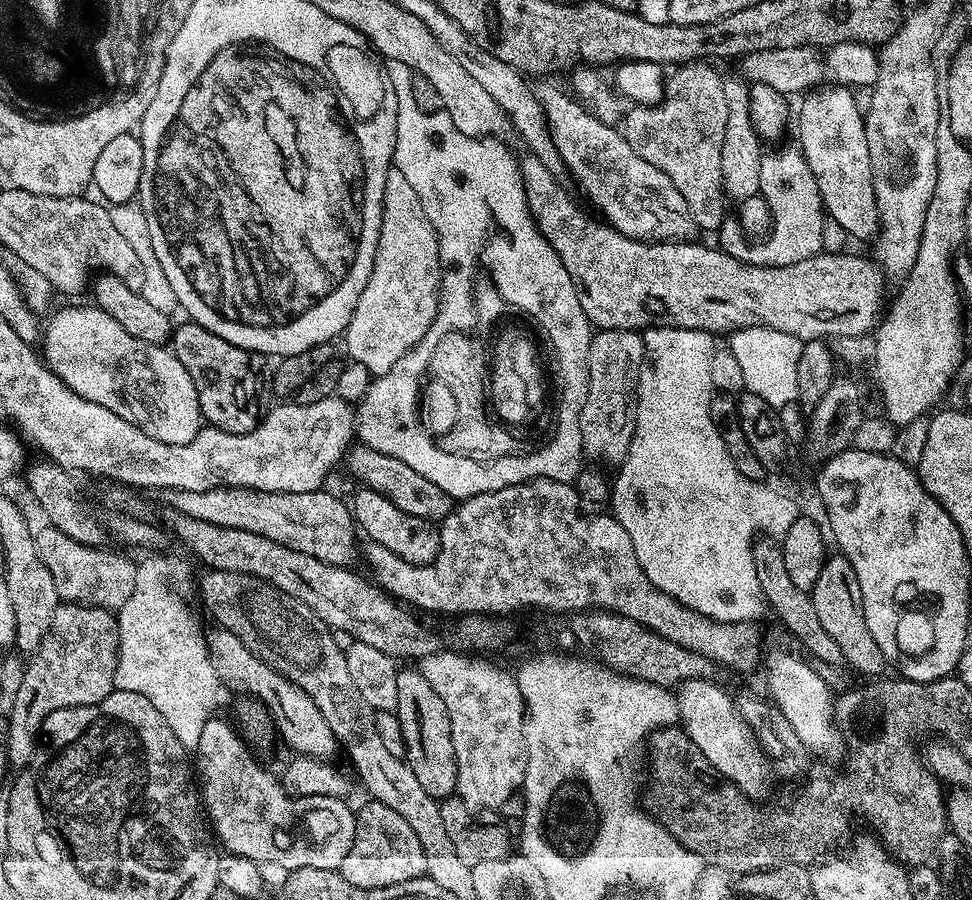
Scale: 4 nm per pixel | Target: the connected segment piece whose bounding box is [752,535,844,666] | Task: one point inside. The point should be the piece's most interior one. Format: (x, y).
(795, 608)

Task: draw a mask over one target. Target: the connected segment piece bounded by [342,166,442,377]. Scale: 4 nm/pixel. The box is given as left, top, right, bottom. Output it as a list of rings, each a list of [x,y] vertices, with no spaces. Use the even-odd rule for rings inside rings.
[[[391,167],[386,174],[386,190],[384,191],[384,209],[382,210],[382,226],[378,246],[374,254],[374,266],[370,274],[370,282],[366,290],[362,290],[362,298],[358,298],[358,306],[354,306],[354,314],[350,318],[348,328],[344,331],[343,343],[348,343],[348,352],[353,361],[366,366],[373,377],[390,371],[394,362],[405,356],[412,347],[430,330],[434,318],[440,309],[440,247],[434,226],[430,218],[426,218],[426,210],[418,198],[414,186],[406,180],[402,170]]]

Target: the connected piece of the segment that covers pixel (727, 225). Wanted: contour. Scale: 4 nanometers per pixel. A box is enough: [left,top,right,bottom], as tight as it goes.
[718,150,826,268]

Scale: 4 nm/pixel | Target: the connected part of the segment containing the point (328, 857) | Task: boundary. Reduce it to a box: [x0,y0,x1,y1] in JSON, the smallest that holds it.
[194,718,356,872]

